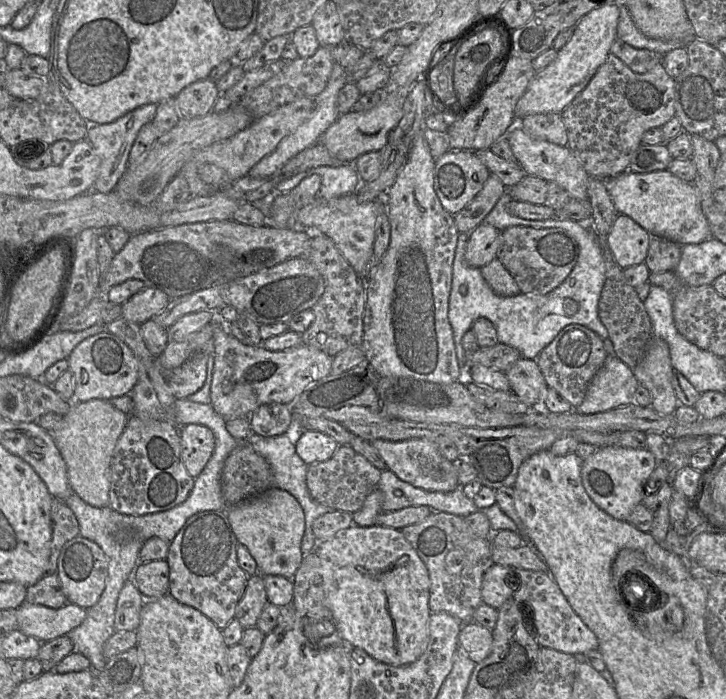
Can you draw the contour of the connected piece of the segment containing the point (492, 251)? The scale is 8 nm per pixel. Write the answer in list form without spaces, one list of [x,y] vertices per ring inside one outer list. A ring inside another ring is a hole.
[[[481,223],[468,234],[465,257],[470,266],[481,268],[497,258],[500,232],[491,225]]]

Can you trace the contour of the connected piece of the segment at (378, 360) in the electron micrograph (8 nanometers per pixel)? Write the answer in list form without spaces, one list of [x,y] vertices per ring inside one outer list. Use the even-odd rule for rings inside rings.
[[[425,128],[414,137],[406,163],[385,194],[390,224],[390,244],[381,261],[369,268],[365,281],[362,349],[365,362],[383,377],[402,377],[450,384],[461,381],[454,334],[448,319],[452,268],[458,240],[453,216],[441,205],[434,190],[435,162],[424,136]]]

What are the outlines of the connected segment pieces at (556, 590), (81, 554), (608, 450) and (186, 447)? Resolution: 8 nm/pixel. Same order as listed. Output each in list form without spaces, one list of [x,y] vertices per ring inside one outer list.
[[[512,568],[512,570],[519,579],[519,586],[512,598],[516,605],[519,604],[519,608],[525,611],[524,620],[527,628],[540,647],[572,655],[598,649],[598,638],[575,613],[549,570],[548,572],[520,568]]]
[[[78,535],[62,547],[57,561],[57,575],[69,603],[84,609],[94,606],[105,589],[107,573],[106,555],[95,542]]]
[[[603,446],[583,460],[582,483],[600,509],[617,520],[627,521],[634,507],[642,504],[644,487],[657,465],[655,456],[648,449]]]
[[[199,424],[178,426],[181,440],[181,459],[194,479],[202,472],[215,448],[215,437],[210,428]]]

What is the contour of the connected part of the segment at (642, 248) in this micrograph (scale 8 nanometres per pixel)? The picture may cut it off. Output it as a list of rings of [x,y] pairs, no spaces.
[[[618,214],[606,243],[621,269],[643,263],[647,256],[651,234],[629,216]]]

